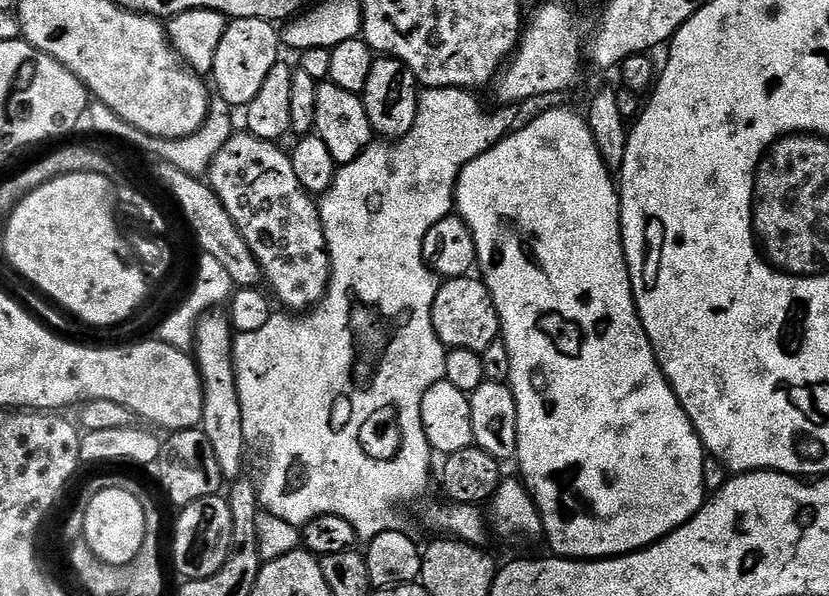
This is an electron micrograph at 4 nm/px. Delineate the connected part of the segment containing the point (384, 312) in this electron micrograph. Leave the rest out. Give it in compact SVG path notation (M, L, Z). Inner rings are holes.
M424 88L419 93L420 101L414 118L414 126L405 136L391 144L388 142L373 142L367 150L354 162L343 165L337 171L336 180L328 189L326 195L319 201L320 221L324 227L324 237L328 243L328 261L332 263L332 275L328 278L328 291L324 299L307 314L272 314L266 326L252 333L242 332L235 337L232 346L232 365L236 371L236 390L242 410L242 430L245 441L264 451L264 473L258 479L258 499L263 511L276 515L284 522L303 526L319 516L337 516L346 518L350 526L354 526L357 537L361 541L371 542L375 536L390 532L401 527L400 512L396 507L407 500L416 500L428 488L428 475L433 475L432 459L434 453L422 426L422 398L430 386L445 379L446 349L438 338L432 321L432 303L436 297L438 277L428 268L424 260L422 246L430 226L434 222L442 222L442 218L453 215L456 183L460 172L474 158L489 152L510 131L510 125L496 116L480 109L473 93L468 90L453 90L450 88ZM292 464L300 468L308 464L308 470L288 472Z

